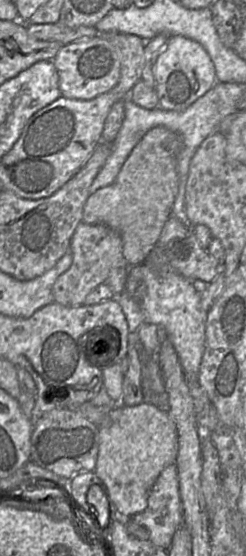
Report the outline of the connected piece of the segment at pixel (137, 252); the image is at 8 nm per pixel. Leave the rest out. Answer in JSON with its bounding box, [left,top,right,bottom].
[82,126,183,265]

